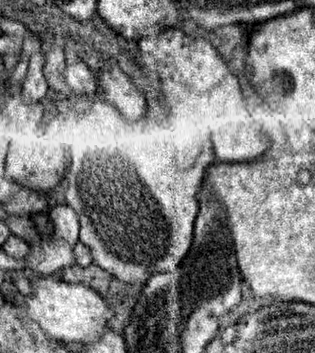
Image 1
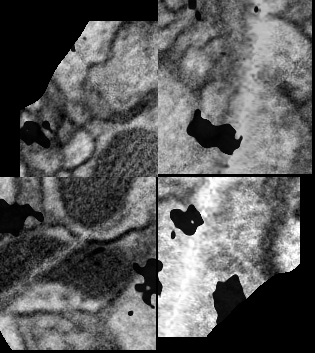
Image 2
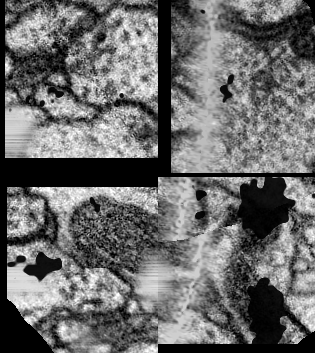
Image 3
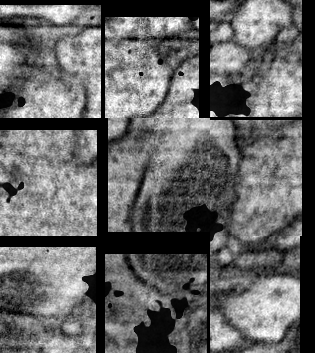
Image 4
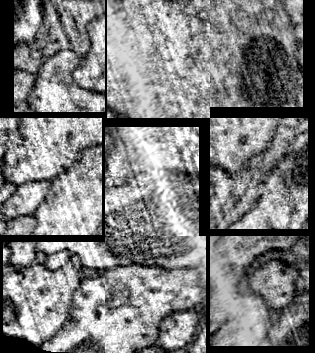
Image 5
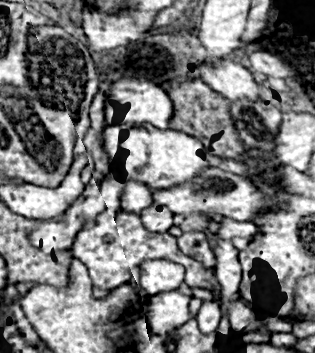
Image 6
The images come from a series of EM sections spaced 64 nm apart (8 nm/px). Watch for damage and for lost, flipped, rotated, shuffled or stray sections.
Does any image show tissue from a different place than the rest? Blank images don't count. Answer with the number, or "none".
6

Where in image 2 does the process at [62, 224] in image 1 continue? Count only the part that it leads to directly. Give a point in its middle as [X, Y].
[80, 147]

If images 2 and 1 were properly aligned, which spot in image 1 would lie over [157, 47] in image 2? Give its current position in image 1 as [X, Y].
[8, 102]

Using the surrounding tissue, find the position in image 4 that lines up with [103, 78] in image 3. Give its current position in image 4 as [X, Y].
[132, 92]

